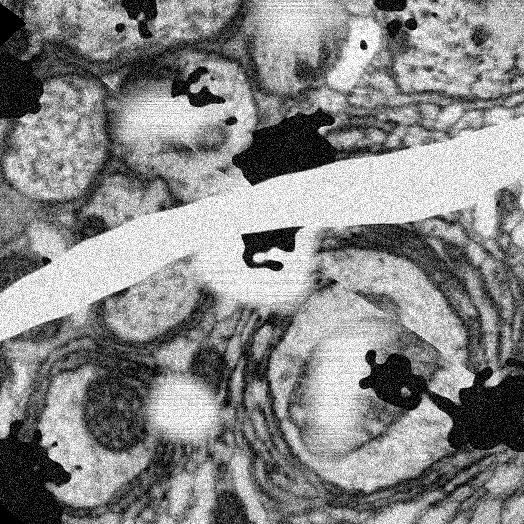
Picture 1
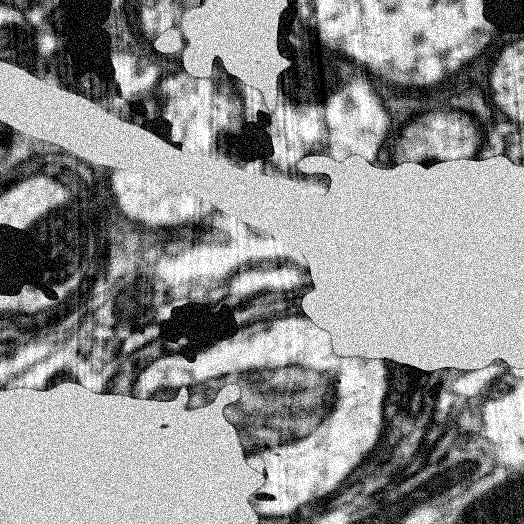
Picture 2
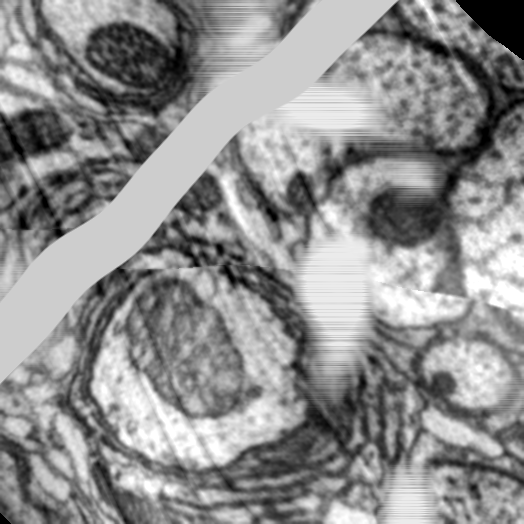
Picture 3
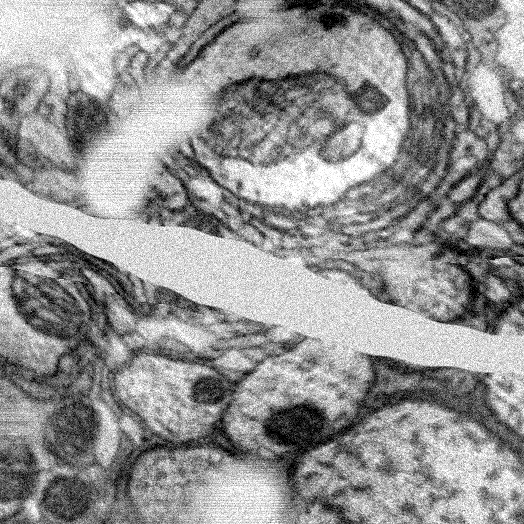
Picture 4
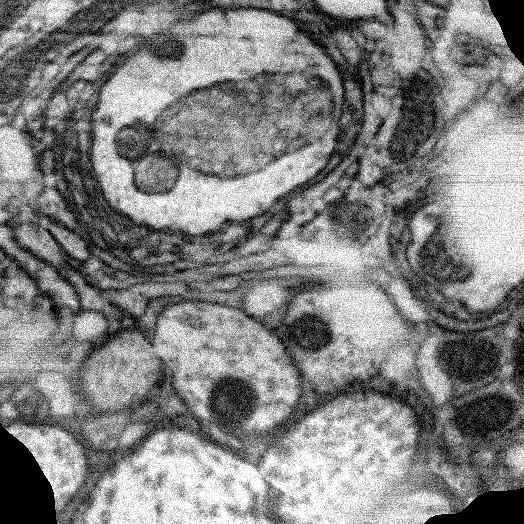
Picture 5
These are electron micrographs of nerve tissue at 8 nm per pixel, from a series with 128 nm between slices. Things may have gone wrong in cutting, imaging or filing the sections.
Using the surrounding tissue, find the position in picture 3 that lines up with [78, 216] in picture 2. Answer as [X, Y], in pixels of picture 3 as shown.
[164, 61]

